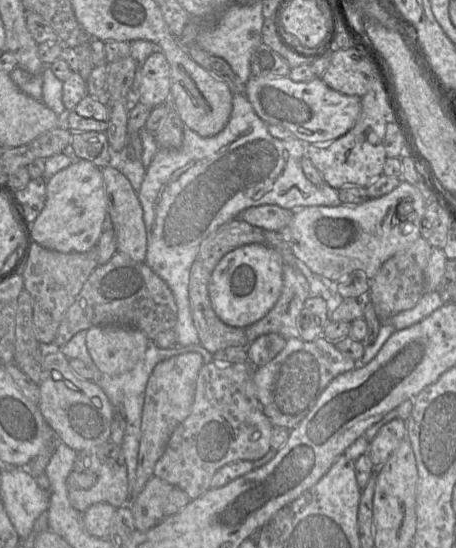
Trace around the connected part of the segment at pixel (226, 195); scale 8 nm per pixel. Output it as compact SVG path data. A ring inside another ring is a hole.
M233 93L232 112L227 125L221 132L212 137L202 137L184 125L182 146L179 149L159 149L146 168L144 180L138 191L147 232L145 263L168 285L174 295L178 309L177 323L173 328L176 333L177 345L172 348L159 348L154 342L150 342L144 358L134 368L115 376L101 373L96 368L86 347L86 331L79 331L61 347L61 352L68 359L79 359L94 371L92 381L103 390L115 410L120 410L126 420L121 448L127 466L129 503L133 500L132 489L136 479L145 390L154 367L162 360L187 352L199 353L205 363L213 361L213 355L199 344L189 301L191 267L199 253L201 243L218 227L235 219L249 207L277 205L294 211L308 206L338 206L341 204L339 190L325 182L315 185L306 178L301 166L304 156L306 156L306 144L302 140L292 135L286 139L273 137L268 131L268 124L258 116L246 95Z

